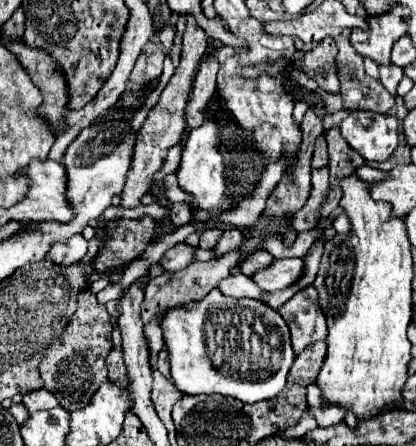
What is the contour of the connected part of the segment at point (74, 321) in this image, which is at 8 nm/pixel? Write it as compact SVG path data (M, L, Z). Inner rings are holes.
M85 288L77 296L75 314L69 318L61 336L51 342L51 346L45 352L45 358L39 364L45 388L53 392L53 396L59 400L59 406L63 406L69 412L75 412L89 404L97 388L107 380L105 358L111 348L111 316L107 314L105 306L97 302L95 294L89 288Z

